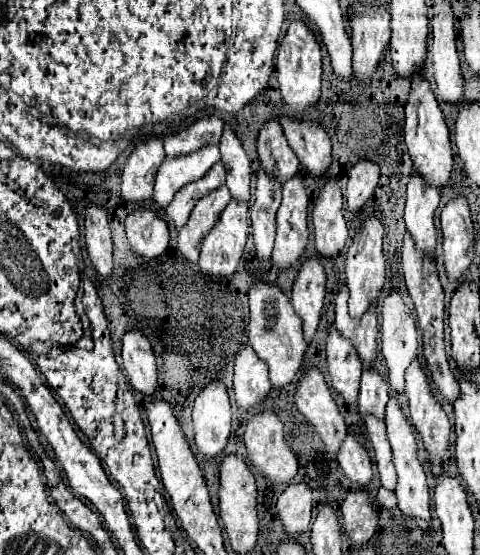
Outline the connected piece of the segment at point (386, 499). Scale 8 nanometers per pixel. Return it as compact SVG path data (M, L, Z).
M386 487L378 489L378 505L380 507L396 507L396 495Z

